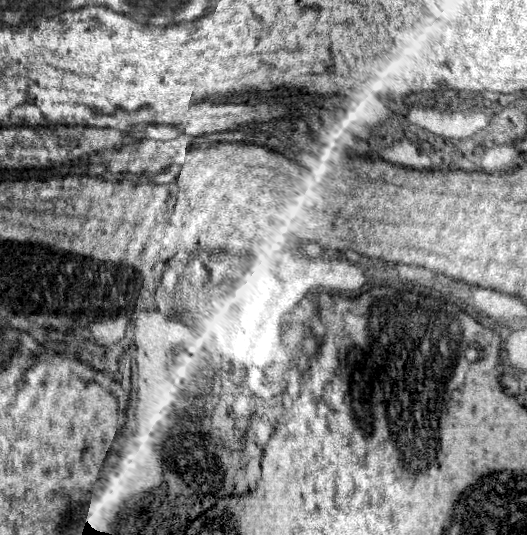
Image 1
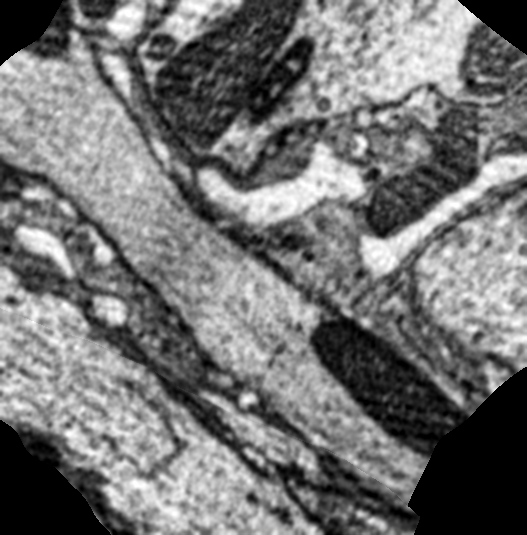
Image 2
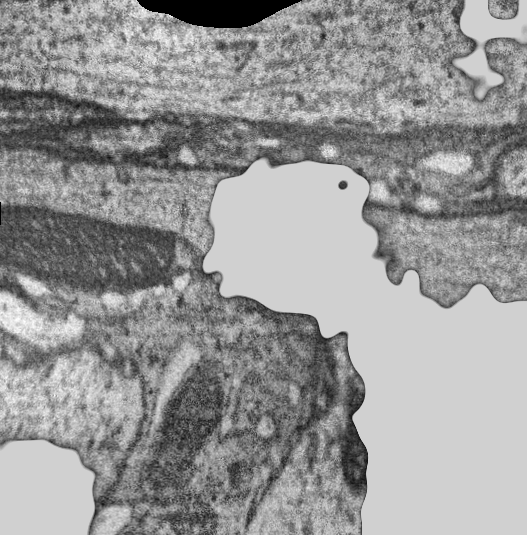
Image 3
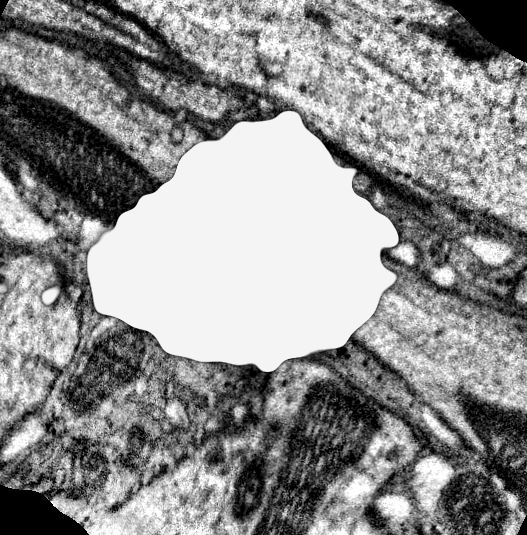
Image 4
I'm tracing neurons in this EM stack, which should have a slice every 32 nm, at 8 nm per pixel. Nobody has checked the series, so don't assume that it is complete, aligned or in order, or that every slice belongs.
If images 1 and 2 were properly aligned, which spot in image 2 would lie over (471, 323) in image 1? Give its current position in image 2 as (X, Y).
(146, 75)

